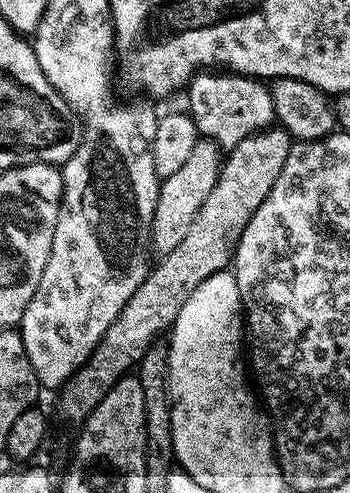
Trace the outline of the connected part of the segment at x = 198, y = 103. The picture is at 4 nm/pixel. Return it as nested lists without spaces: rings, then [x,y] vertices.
[[[202,70],[189,81],[187,95],[190,98],[188,115],[193,117],[198,133],[225,150],[234,148],[245,136],[268,129],[275,120],[268,87],[252,76]]]

